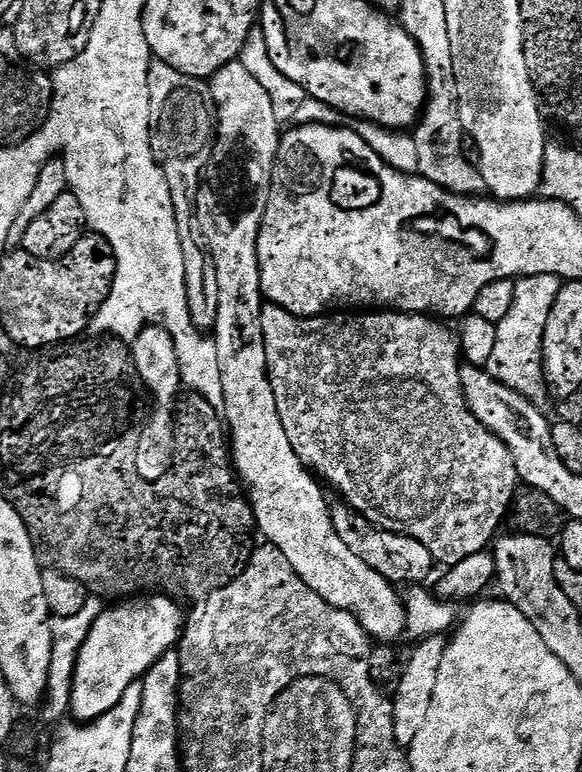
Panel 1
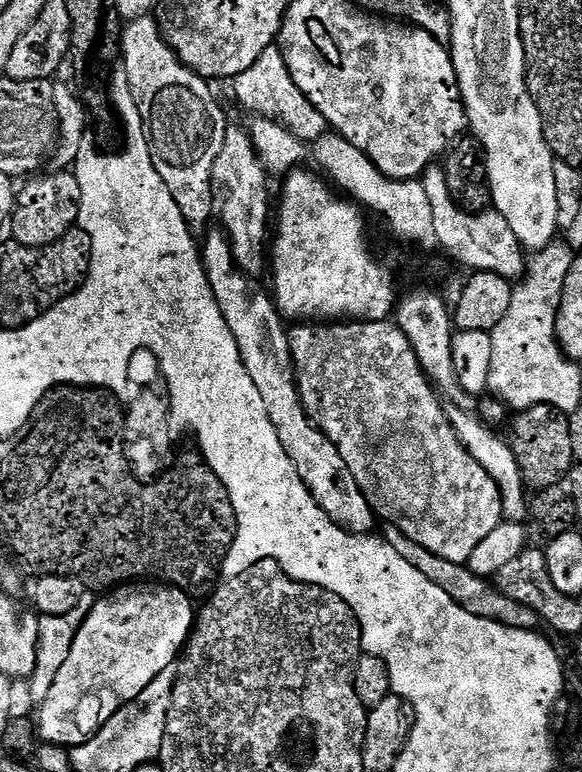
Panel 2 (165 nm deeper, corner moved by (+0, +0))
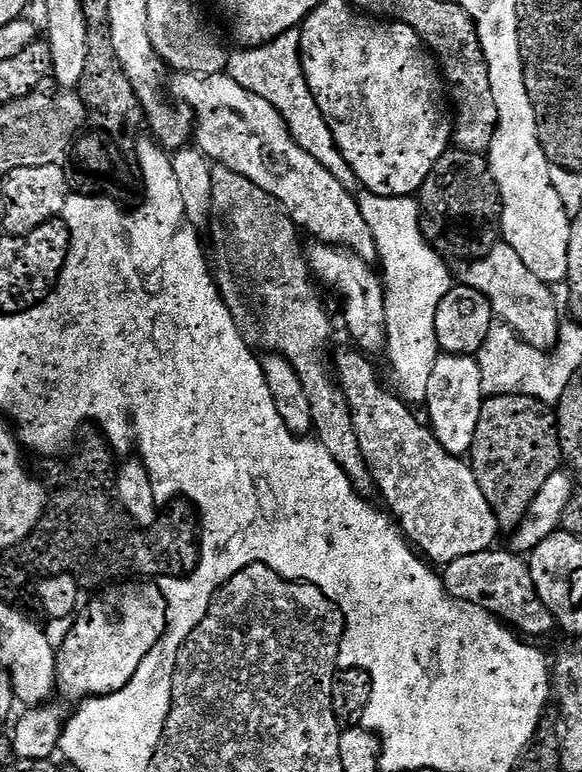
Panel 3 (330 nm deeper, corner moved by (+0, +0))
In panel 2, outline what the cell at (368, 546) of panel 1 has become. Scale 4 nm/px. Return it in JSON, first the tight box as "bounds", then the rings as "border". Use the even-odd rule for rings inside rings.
{"bounds":[202,230,374,533],"border":[[[217,230],[205,238],[204,244],[202,240],[202,259],[212,293],[222,310],[222,318],[226,318],[226,326],[230,326],[238,342],[246,374],[254,378],[254,386],[258,386],[262,402],[266,402],[270,422],[274,422],[274,430],[278,430],[278,438],[286,454],[290,454],[290,462],[294,462],[298,478],[302,478],[314,502],[318,502],[320,509],[335,524],[348,529],[349,532],[367,533],[371,529],[368,527],[371,526],[372,520],[374,521],[372,507],[366,502],[358,482],[354,482],[350,466],[342,462],[338,446],[334,446],[334,442],[330,442],[330,438],[326,438],[326,434],[322,434],[308,419],[300,401],[300,390],[296,386],[296,365],[292,362],[292,347],[288,341],[289,329],[276,309],[273,297],[267,291],[264,293],[252,288],[251,282],[248,281],[251,279],[236,265],[227,232]]]}

